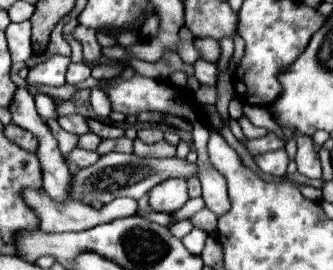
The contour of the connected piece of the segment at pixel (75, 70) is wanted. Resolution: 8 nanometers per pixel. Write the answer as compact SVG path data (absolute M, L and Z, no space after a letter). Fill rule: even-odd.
M72 62L66 74L68 84L80 84L90 76L90 66L86 62Z

